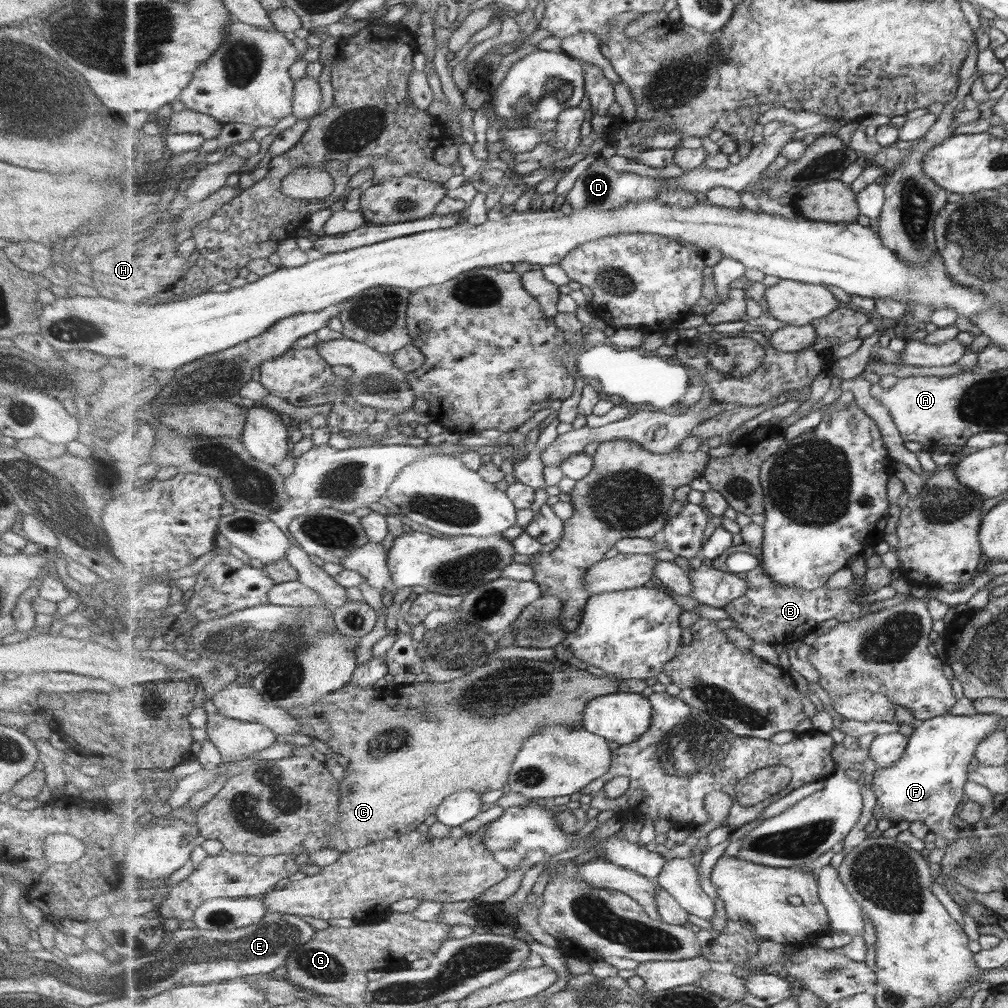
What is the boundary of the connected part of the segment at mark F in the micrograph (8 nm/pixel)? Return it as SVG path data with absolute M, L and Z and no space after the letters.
M975 713L972 715L946 715L936 716L930 720L917 723L913 733L909 736L904 756L896 762L896 766L886 766L877 768L873 773L872 787L877 796L877 803L873 808L873 818L888 818L892 824L907 820L912 822L924 822L930 832L936 836L943 837L948 841L948 845L953 845L959 837L959 826L953 824L953 816L959 811L959 804L963 802L965 796L964 786L970 781L969 764L976 757L978 745L992 732L1002 728L1000 714Z

